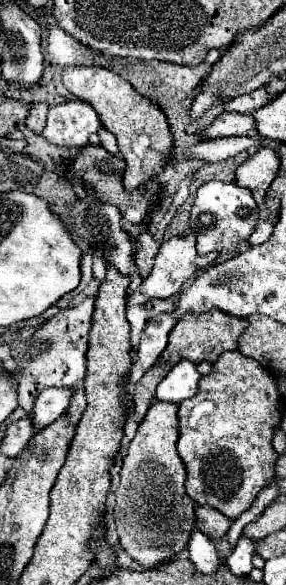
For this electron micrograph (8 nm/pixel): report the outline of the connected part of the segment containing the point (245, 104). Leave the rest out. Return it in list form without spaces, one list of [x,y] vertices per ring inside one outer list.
[[[260,87],[256,91],[252,91],[250,95],[242,95],[242,97],[234,97],[230,101],[224,103],[224,111],[236,111],[236,113],[254,113],[256,109],[260,109],[262,105],[266,105],[270,101],[270,93]]]

